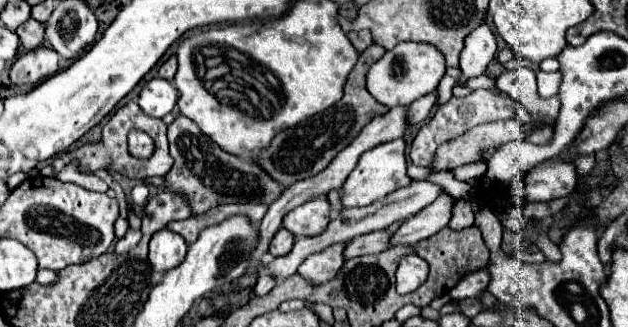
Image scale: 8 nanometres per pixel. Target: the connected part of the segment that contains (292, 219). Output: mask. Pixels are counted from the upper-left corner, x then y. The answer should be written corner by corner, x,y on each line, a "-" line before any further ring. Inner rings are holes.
327,196
309,200
309,202
297,206
297,210
291,210
283,218
283,226
291,234
295,234
297,238
317,236
317,234
325,232
325,226
329,226
329,202
327,202

